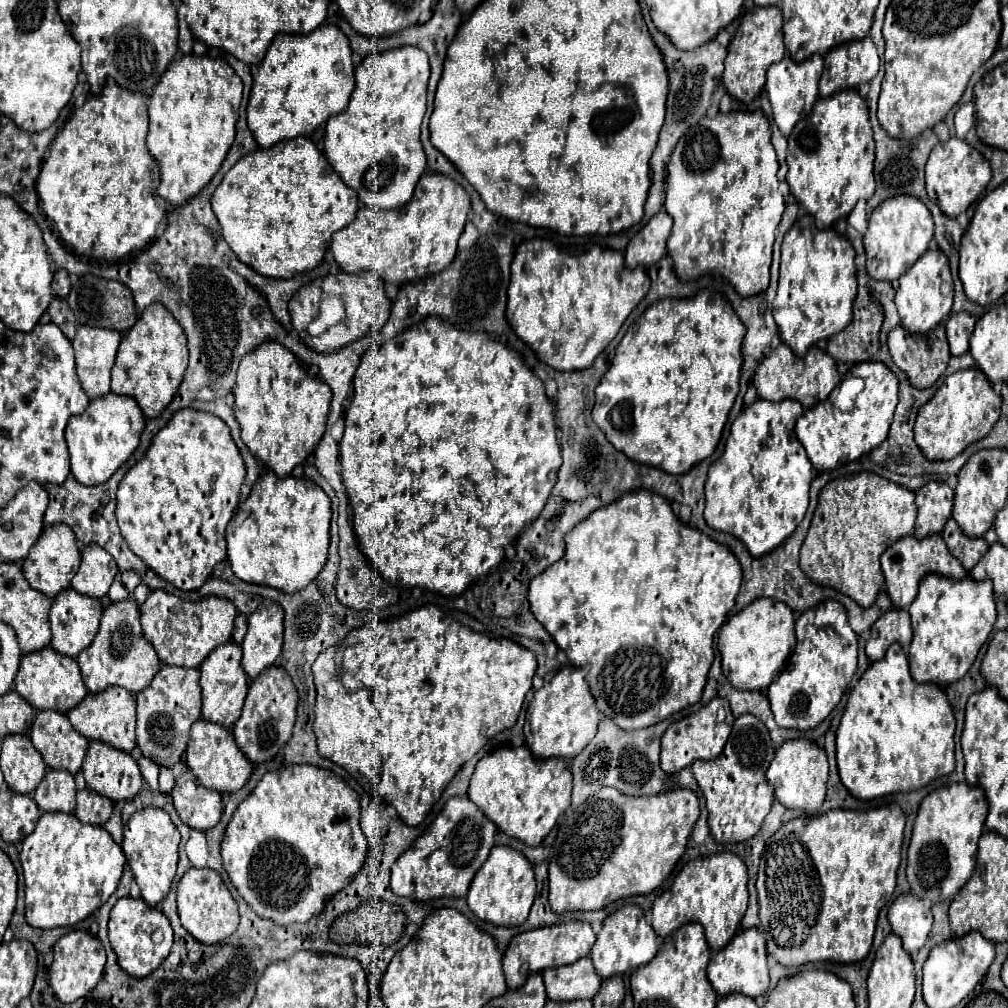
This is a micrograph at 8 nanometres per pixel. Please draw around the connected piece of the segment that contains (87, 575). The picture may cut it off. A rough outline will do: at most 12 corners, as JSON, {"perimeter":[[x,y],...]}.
{"perimeter":[[92,543],[72,587],[104,597],[118,573],[116,559]]}

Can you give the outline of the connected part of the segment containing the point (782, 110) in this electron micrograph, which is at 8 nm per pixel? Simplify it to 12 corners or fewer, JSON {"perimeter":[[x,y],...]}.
{"perimeter":[[822,55],[768,69],[766,95],[782,135],[818,99]]}

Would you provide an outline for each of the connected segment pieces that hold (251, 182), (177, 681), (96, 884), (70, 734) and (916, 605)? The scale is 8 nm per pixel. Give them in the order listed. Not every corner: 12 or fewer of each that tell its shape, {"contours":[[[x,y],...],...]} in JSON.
{"contours":[[[308,137],[244,155],[212,195],[266,277],[314,269],[358,195]],[[162,665],[136,695],[136,743],[174,767],[200,719],[200,671]],[[44,813],[22,841],[26,923],[84,921],[126,857],[104,827]],[[38,711],[30,739],[50,769],[72,775],[88,739],[58,711]],[[930,573],[908,611],[918,683],[968,673],[996,621],[988,579]]]}

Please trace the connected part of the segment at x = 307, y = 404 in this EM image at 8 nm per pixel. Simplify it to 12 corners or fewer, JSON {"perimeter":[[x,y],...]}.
{"perimeter":[[290,349],[240,361],[242,441],[286,477],[322,439],[332,391]]}

